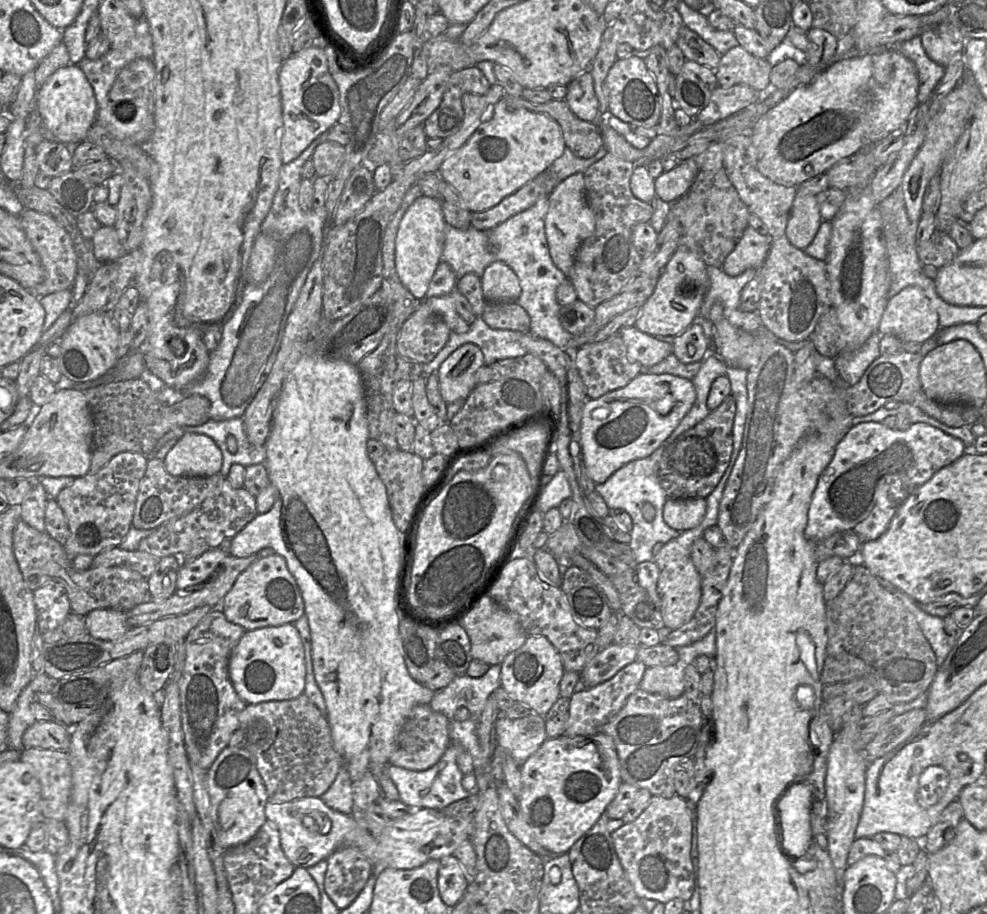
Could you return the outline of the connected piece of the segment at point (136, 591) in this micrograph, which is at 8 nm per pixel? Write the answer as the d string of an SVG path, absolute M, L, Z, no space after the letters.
M19 520L13 532L13 552L24 582L32 591L49 581L61 583L67 592L71 611L85 616L96 609L128 611L150 600L148 578L139 572L119 566L98 566L77 570L64 547L47 532L40 532Z

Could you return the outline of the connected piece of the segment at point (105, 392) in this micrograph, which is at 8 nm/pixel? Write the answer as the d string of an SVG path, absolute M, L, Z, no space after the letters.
M141 378L111 382L81 391L87 398L94 428L88 474L96 474L114 456L125 451L154 458L158 441L168 431L180 426L200 426L210 419L211 403L206 397L193 394L174 404L162 403L157 393Z

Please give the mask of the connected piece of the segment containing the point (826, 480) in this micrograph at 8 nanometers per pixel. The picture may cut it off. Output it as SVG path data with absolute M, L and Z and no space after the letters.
M867 422L853 426L836 446L833 459L826 469L821 473L818 479L817 486L812 495L812 500L808 510L808 522L804 531L805 537L811 542L818 544L837 532L851 530L859 536L862 543L878 539L887 531L898 509L909 498L909 496L913 494L919 487L928 482L942 468L954 463L960 457L962 457L965 454L965 451L966 447L962 440L945 434L940 429L930 426L926 423L912 424L905 431L889 429L879 422Z

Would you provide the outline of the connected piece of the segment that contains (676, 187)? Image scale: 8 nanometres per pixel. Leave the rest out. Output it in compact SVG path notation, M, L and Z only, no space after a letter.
M687 159L663 172L654 180L656 197L667 203L675 202L689 191L699 171L693 159Z

